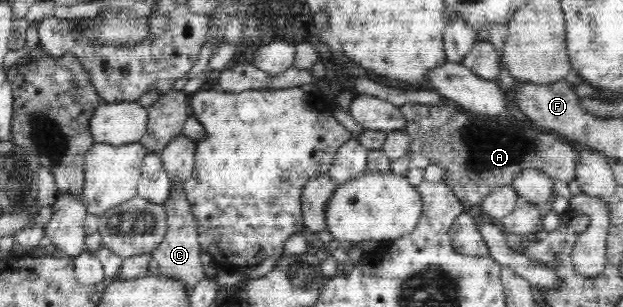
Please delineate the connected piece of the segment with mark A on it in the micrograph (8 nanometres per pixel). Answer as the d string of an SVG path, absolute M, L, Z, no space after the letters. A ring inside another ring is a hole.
M447 101L446 105L427 105L421 103L407 103L399 106L401 113L405 115L407 124L404 131L411 136L412 141L409 144L408 151L413 153L421 153L429 158L430 164L441 166L446 171L443 182L450 186L458 200L468 212L475 212L481 208L485 198L491 192L495 192L501 186L512 185L513 180L517 178L523 170L539 170L555 180L570 183L575 179L576 167L578 164L577 156L582 152L581 147L577 147L571 142L563 142L558 135L544 133L537 127L530 129L521 128L521 136L519 136L519 128L517 126L501 126L496 123L494 118L488 118L478 113L465 112L456 104Z

